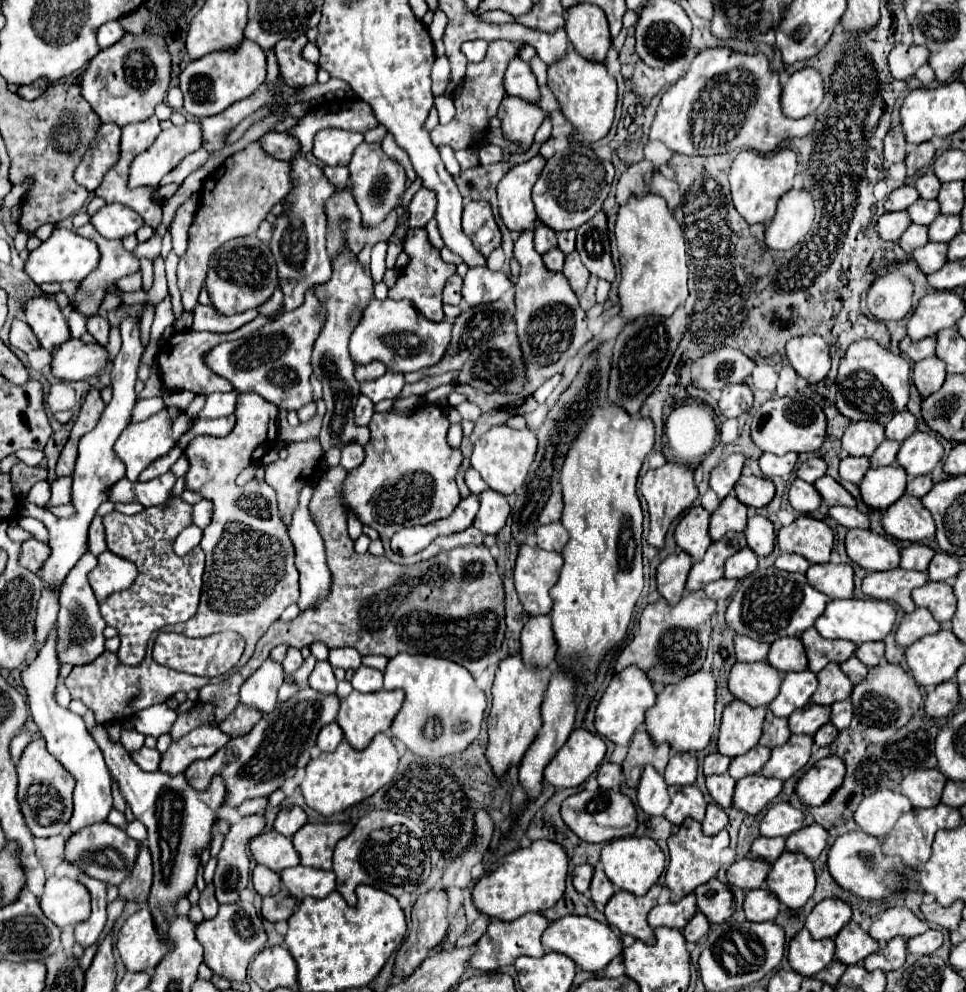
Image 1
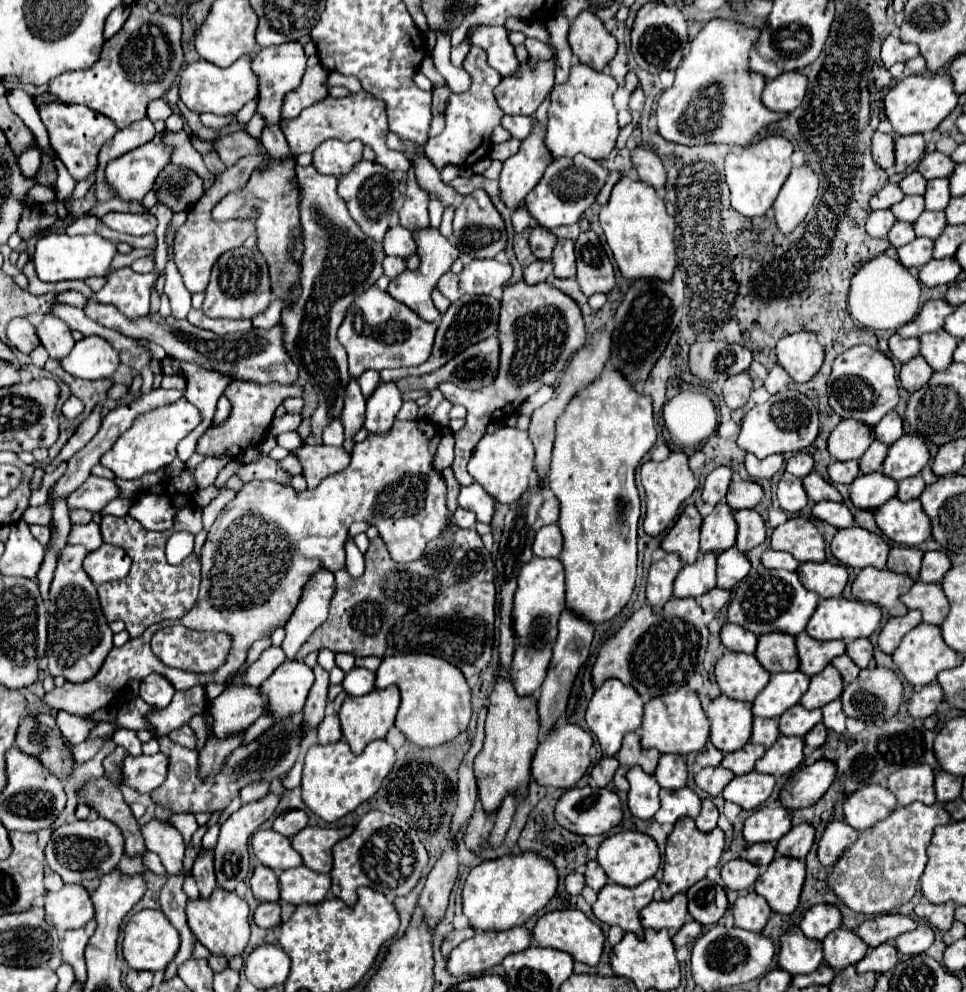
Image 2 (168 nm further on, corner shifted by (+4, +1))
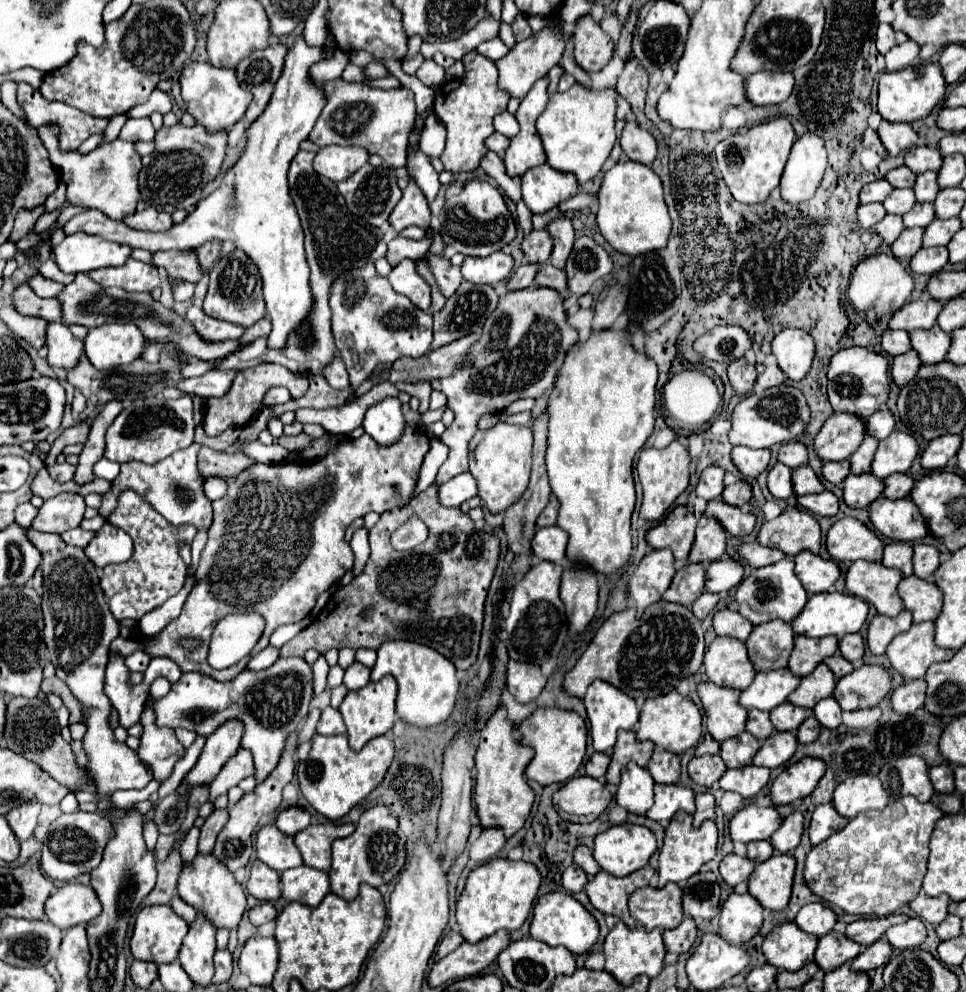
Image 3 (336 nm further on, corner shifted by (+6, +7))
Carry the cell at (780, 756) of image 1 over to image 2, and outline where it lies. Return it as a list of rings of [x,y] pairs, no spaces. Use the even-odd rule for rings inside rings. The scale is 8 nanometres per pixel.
[[[779,736],[779,740],[767,748],[765,756],[757,760],[755,770],[771,776],[783,776],[793,772],[803,760],[803,738]]]

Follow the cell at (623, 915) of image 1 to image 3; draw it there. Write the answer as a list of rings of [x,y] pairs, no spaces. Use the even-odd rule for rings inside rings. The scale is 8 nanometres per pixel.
[[[651,866],[641,868],[639,872],[633,872],[631,876],[625,876],[625,878],[617,878],[617,876],[611,876],[609,872],[601,870],[591,882],[587,882],[585,892],[587,892],[591,904],[599,912],[617,916],[629,928],[635,928],[637,922],[631,916],[627,902],[635,890],[649,886],[649,880],[653,874],[655,874],[655,870]]]

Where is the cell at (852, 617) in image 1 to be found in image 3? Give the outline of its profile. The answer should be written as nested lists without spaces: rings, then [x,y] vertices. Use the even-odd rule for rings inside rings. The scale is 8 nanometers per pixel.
[[[821,592],[809,598],[799,618],[793,620],[795,634],[803,636],[821,636],[813,632],[839,632],[851,630],[859,632],[865,624],[869,606],[865,600],[853,594],[841,592]]]

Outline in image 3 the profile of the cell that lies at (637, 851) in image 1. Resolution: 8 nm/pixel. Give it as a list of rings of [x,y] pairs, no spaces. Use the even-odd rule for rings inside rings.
[[[625,822],[595,836],[593,856],[605,872],[629,876],[647,866],[655,850],[655,836],[649,828]]]

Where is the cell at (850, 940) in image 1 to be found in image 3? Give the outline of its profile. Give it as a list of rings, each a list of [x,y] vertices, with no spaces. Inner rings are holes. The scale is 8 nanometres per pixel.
[[[831,930],[819,938],[815,962],[819,964],[821,970],[831,972],[841,964],[851,962],[859,952],[861,952],[861,946],[857,942],[851,942],[851,938],[847,938],[843,932]]]

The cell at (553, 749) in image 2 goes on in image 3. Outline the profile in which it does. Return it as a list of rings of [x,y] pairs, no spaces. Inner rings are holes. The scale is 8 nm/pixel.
[[[539,708],[533,716],[529,716],[525,722],[519,724],[519,730],[521,742],[535,750],[533,760],[525,770],[525,776],[529,780],[547,786],[553,782],[567,782],[569,778],[573,778],[573,774],[577,772],[577,768],[585,758],[587,746],[587,726],[577,712],[561,708]]]

